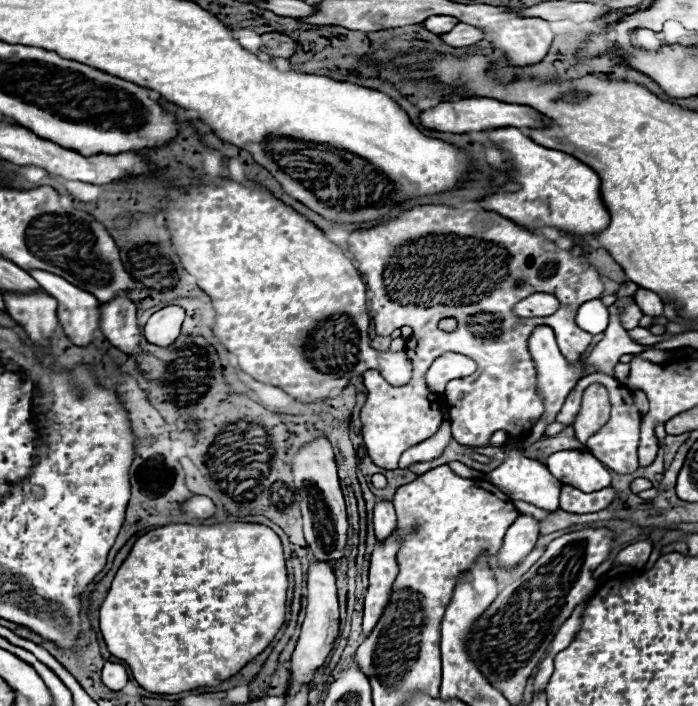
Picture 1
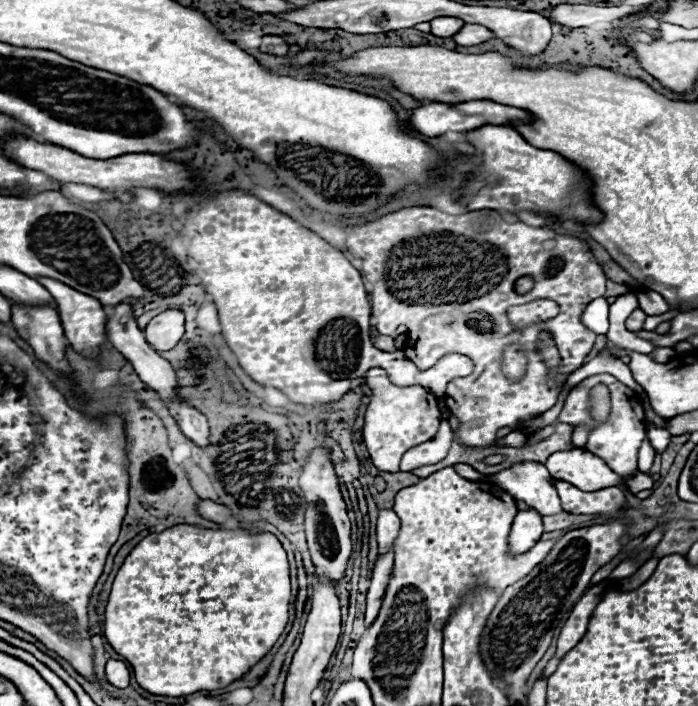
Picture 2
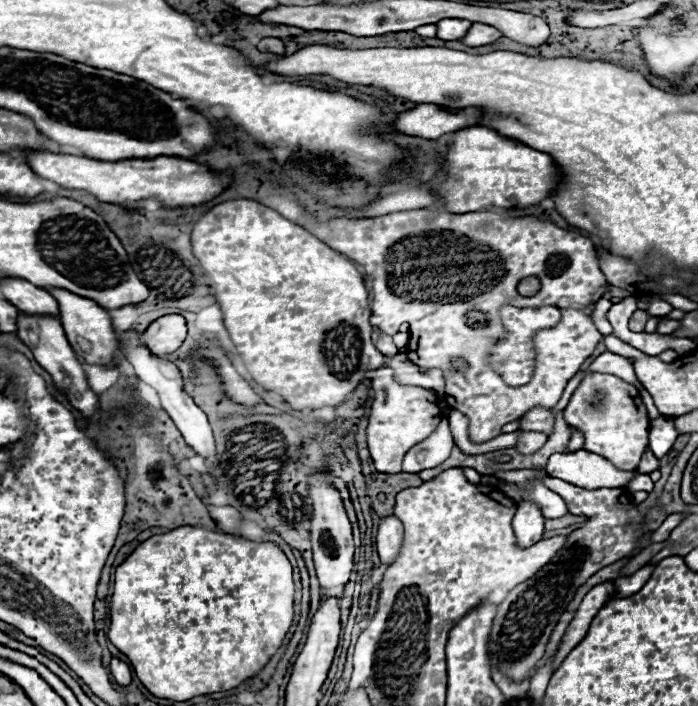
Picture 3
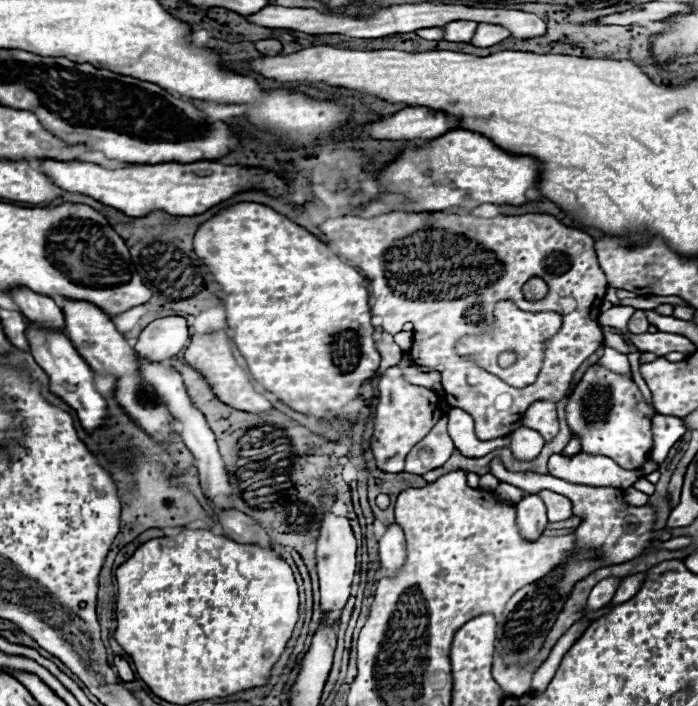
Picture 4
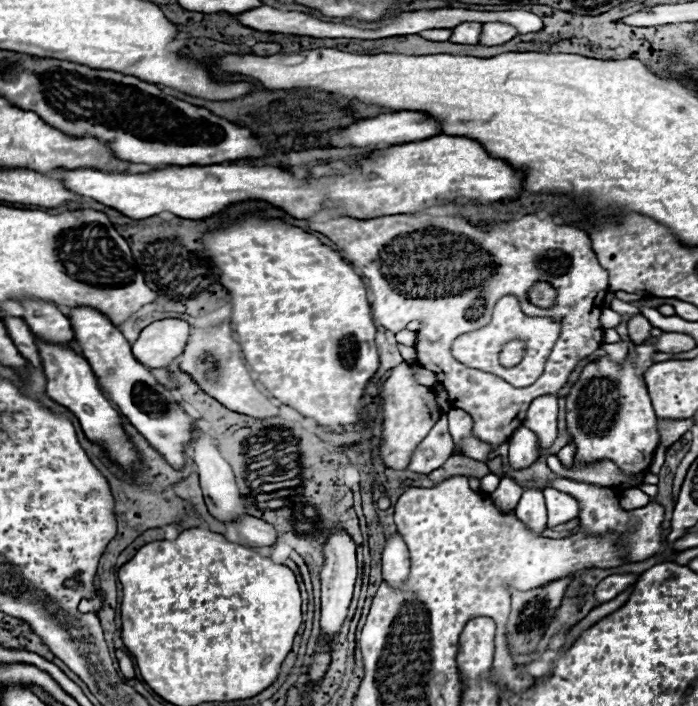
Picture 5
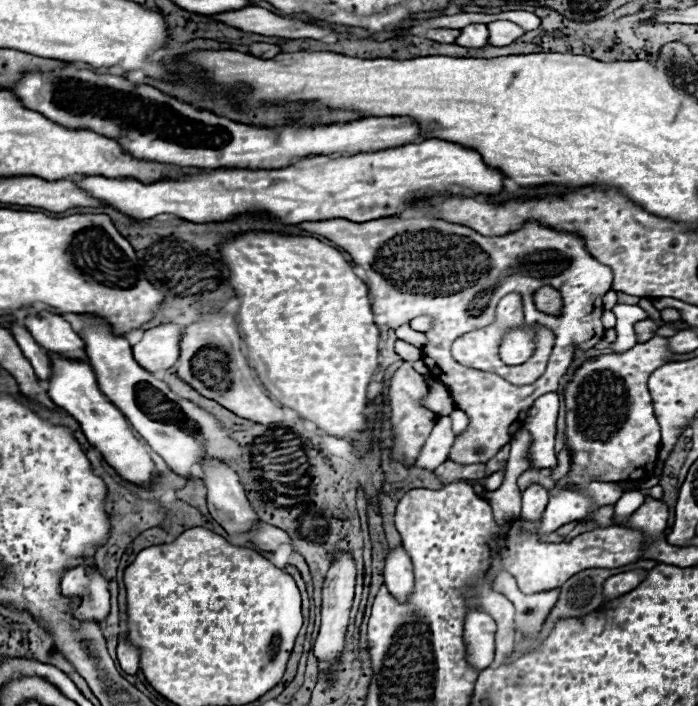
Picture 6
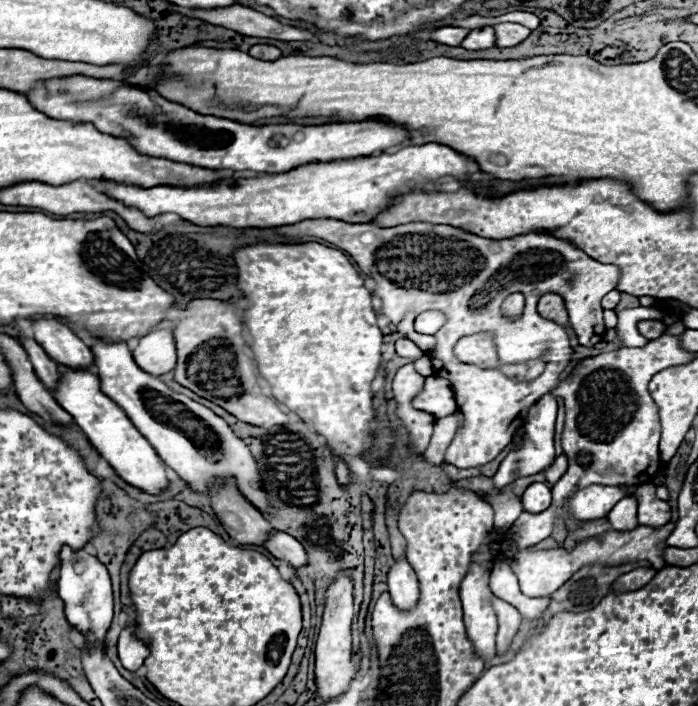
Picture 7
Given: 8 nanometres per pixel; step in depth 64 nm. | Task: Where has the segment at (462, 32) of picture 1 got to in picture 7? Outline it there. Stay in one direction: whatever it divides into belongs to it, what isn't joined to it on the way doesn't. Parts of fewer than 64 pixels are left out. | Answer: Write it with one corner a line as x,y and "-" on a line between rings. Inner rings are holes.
498,24
494,26
496,30
496,38
498,38
498,46
516,46
520,42
524,42
524,38
528,38
528,34
532,32
530,28
522,26
522,24

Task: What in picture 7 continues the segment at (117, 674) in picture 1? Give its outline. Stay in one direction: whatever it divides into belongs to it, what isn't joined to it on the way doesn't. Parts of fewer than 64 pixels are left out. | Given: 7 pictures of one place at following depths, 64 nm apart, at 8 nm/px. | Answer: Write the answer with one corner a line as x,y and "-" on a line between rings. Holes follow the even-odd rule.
128,626
122,630
118,640
118,656
122,660
122,666
130,672
138,670
144,660
148,658
148,646
136,636
136,626

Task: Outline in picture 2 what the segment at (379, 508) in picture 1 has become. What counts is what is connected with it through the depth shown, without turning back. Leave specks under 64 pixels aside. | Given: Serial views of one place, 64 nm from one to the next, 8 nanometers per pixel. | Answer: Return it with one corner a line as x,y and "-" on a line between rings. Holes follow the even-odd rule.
380,510
376,526
380,554
386,554
394,548
394,540
398,538
398,534
400,534
400,518
392,510

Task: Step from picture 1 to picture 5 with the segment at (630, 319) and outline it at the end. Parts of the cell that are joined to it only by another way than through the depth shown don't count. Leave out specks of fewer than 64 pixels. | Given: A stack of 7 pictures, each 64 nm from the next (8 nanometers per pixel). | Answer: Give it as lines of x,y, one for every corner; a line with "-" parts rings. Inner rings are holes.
636,316
628,322
628,332
630,332
630,338
634,344
642,344
644,340
648,340
652,328
654,326
644,316

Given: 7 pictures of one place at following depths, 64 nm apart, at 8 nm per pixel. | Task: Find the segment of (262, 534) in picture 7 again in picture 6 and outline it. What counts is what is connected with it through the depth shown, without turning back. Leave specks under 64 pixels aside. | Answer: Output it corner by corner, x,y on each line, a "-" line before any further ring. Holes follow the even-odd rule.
206,458
202,462
204,466
204,486
208,488
208,510
212,514
212,518
228,532
228,534
248,534
248,530
252,532
256,524
260,524
260,518
258,514
252,510
248,498
246,498
246,492
242,488
242,484
238,482
238,474
220,464
216,458

